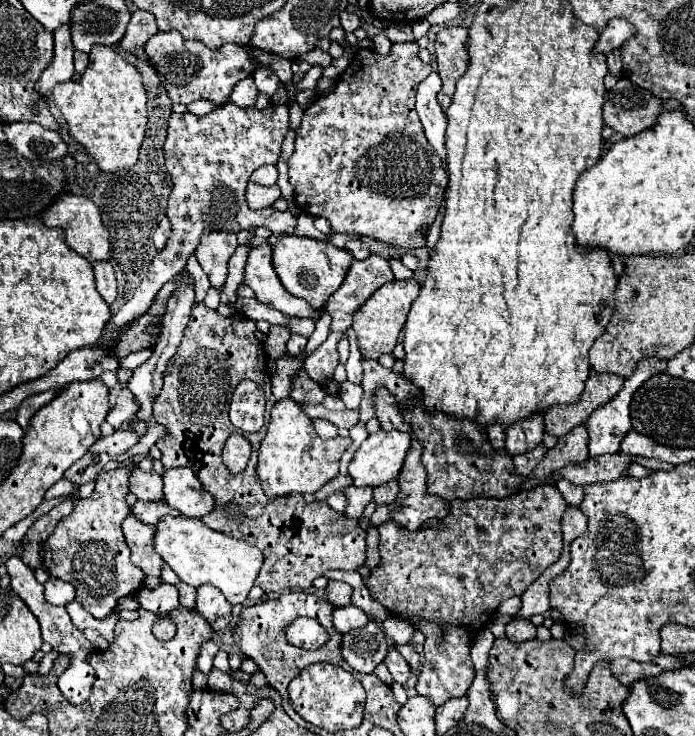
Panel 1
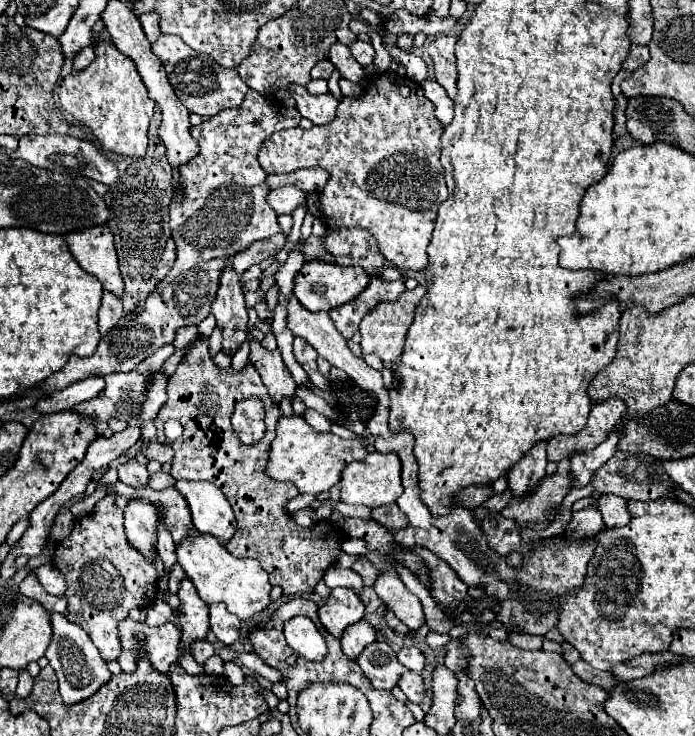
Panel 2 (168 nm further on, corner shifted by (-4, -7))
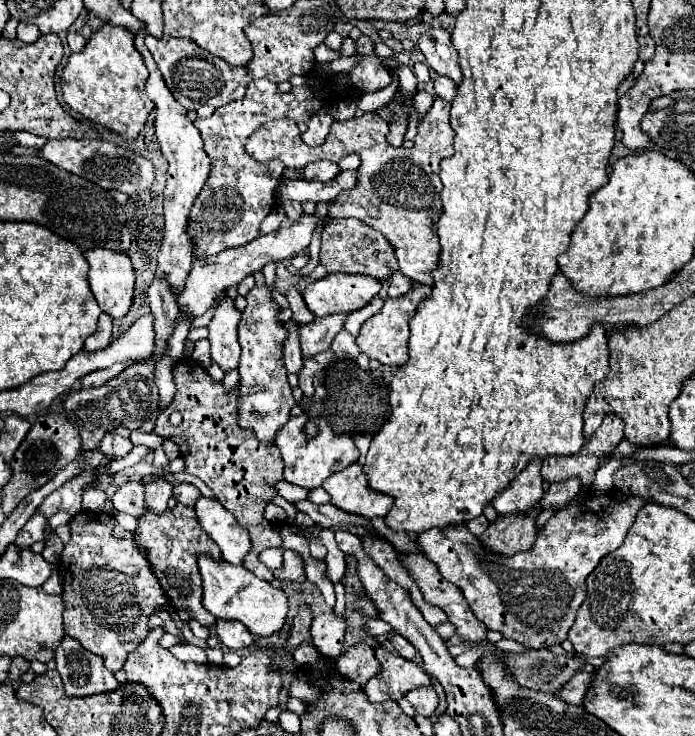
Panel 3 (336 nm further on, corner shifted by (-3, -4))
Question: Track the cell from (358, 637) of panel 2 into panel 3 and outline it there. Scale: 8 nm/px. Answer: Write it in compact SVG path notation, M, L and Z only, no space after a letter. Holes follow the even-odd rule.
M366 644L352 646L346 654L336 658L336 672L342 678L352 680L352 682L356 682L360 686L366 686L366 682L372 676L376 676L380 670L382 670L382 666L376 660L374 648L370 648Z

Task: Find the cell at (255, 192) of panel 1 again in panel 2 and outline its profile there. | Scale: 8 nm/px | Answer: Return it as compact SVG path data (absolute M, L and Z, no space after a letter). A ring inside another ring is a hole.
M281 187L281 189L273 189L267 195L267 203L275 209L277 215L283 213L293 213L293 209L303 203L305 199L305 191L297 189L297 187Z

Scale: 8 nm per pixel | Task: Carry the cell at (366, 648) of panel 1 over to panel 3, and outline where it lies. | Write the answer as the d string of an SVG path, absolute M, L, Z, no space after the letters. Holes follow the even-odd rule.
M376 648L376 658L384 662L384 670L376 678L370 678L370 682L364 686L366 698L370 702L398 702L410 690L430 684L430 676L418 664L402 656L394 656L386 648Z

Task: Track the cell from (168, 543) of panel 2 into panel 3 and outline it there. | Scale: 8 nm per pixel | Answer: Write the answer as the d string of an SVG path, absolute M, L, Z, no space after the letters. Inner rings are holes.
M158 478L158 480L150 482L150 484L146 484L144 486L144 490L146 490L146 506L156 514L164 512L168 508L168 498L172 496L172 488L174 488L174 484L164 480L164 478Z

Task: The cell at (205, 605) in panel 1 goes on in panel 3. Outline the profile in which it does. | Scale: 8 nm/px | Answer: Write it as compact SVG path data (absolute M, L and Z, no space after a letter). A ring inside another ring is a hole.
M216 622L216 634L220 638L220 642L232 650L242 650L248 648L254 638L252 634L248 634L248 630L244 630L244 624L240 622Z

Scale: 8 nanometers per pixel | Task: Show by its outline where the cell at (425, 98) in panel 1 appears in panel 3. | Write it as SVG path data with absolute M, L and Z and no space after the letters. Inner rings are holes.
M436 74L436 76L434 76L434 90L436 90L438 98L442 98L442 100L446 100L446 102L452 102L452 98L454 98L454 94L456 94L456 84L454 84L450 78Z

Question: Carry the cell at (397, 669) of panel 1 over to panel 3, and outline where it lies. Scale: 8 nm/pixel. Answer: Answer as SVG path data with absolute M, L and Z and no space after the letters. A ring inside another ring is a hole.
M424 686L424 688L420 688L420 690L410 690L408 696L406 696L406 700L414 706L416 714L426 716L426 718L428 718L428 716L436 710L436 706L438 706L438 694L434 692L432 686Z

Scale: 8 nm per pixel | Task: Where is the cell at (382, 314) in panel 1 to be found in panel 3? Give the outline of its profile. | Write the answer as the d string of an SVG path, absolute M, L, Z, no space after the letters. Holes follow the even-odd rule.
M418 286L418 288L412 288L408 294L392 300L392 298L386 298L384 300L384 306L382 310L372 316L370 320L366 320L360 328L360 334L356 338L358 342L358 348L368 356L368 358L374 358L378 360L380 364L386 364L386 366L402 366L408 362L408 338L410 338L410 330L408 330L408 324L412 320L412 316L416 314L416 308L418 304L430 296L430 286Z

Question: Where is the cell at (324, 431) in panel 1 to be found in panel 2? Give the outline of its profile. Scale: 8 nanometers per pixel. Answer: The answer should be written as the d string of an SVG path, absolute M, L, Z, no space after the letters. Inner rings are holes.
M307 409L307 413L303 415L303 419L305 419L311 427L319 429L321 433L329 433L329 431L331 431L331 421L329 421L325 415L321 415L321 413L313 411L313 409Z

